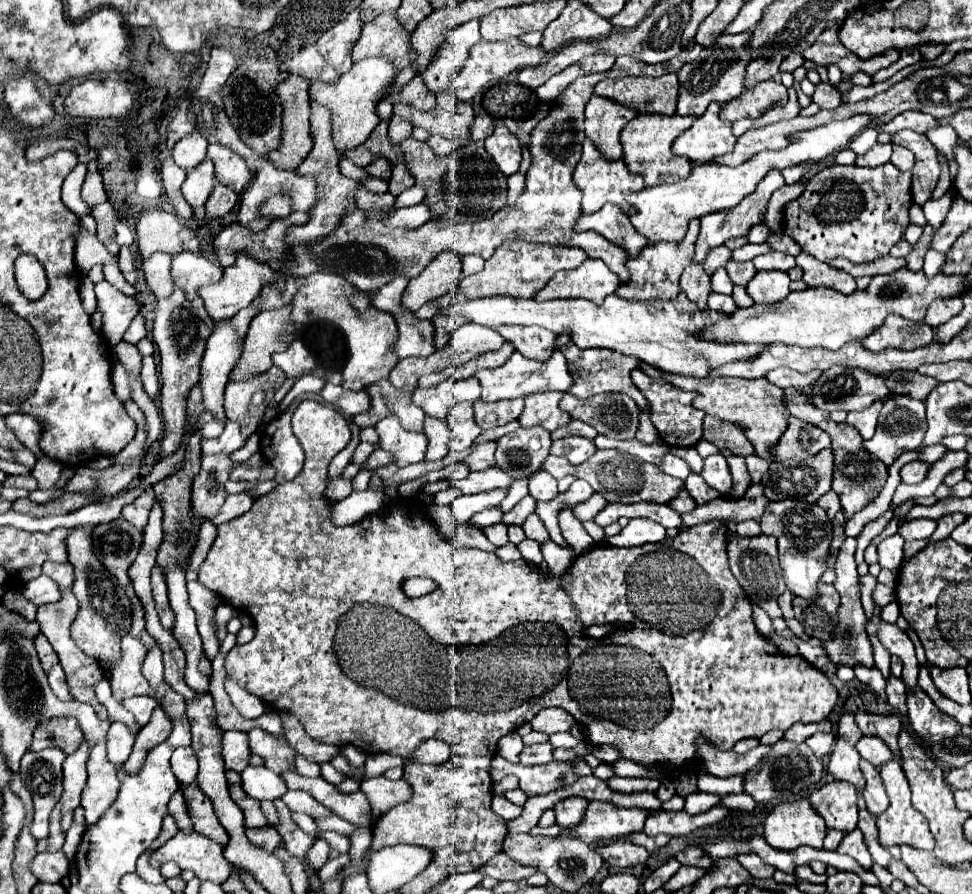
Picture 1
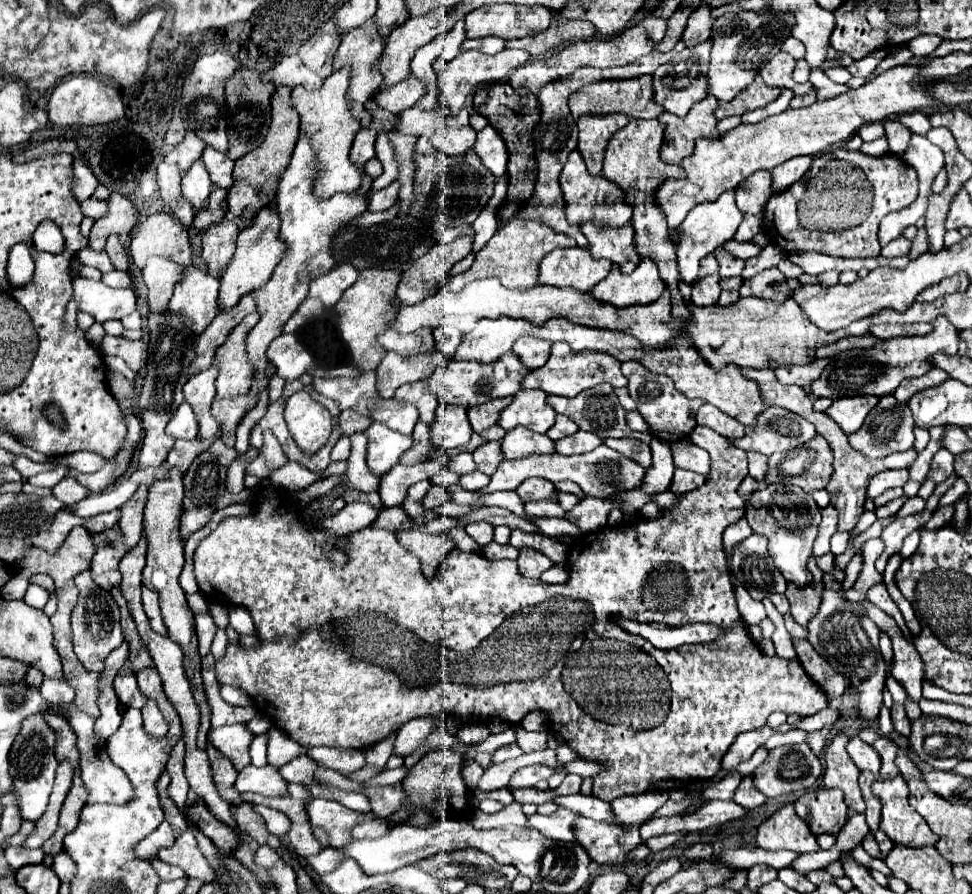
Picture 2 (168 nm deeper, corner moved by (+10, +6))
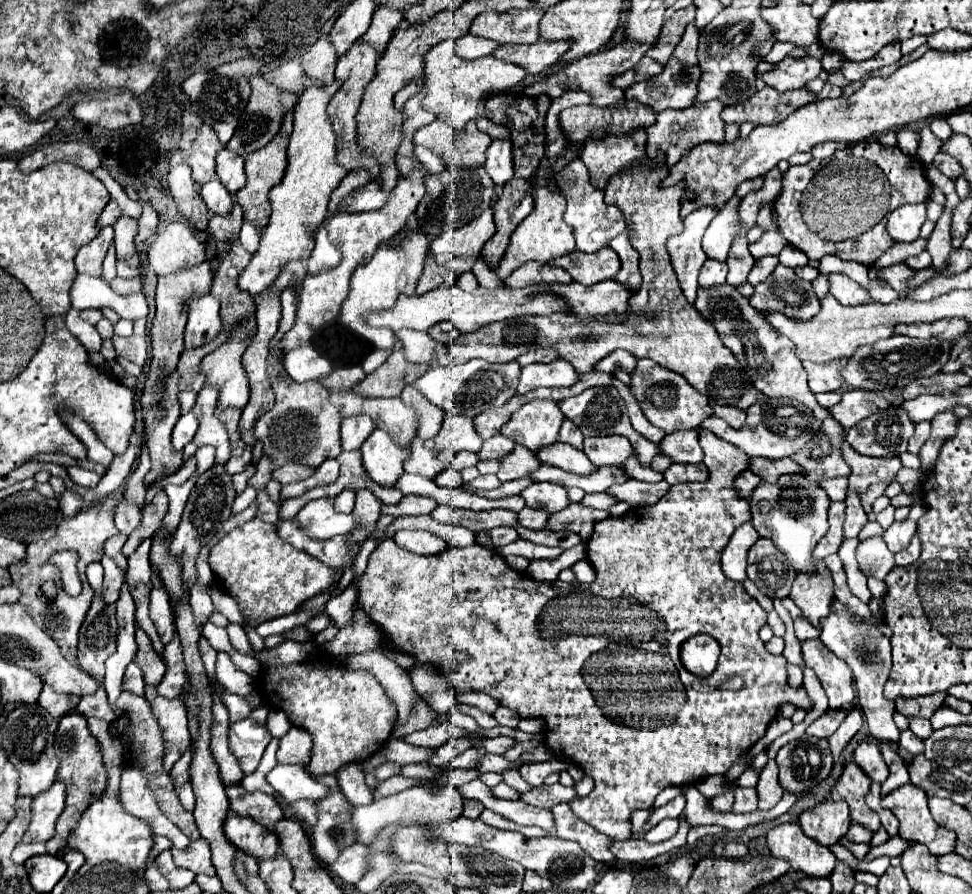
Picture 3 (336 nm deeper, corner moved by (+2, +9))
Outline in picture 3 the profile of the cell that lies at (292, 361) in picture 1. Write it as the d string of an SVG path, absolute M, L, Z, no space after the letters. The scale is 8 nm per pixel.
M303 344L297 348L291 348L283 356L285 370L295 382L307 382L317 380L321 376L329 376L331 362L313 348L312 344Z

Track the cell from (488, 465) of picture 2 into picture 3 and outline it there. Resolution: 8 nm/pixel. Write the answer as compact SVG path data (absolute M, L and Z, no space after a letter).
M515 446L515 450L511 450L507 456L503 456L499 460L497 478L501 482L517 480L517 478L523 478L523 476L529 476L531 472L535 472L539 464L541 462L537 460L537 456L529 448Z

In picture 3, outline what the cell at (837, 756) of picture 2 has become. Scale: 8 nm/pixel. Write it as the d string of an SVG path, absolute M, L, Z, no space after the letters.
M851 760L843 774L839 776L839 780L835 782L835 786L831 788L831 798L833 800L845 800L849 804L851 810L851 820L863 824L869 830L877 830L879 818L877 812L869 810L865 804L865 794L869 792L869 778L865 778L865 772L859 770L859 766Z

